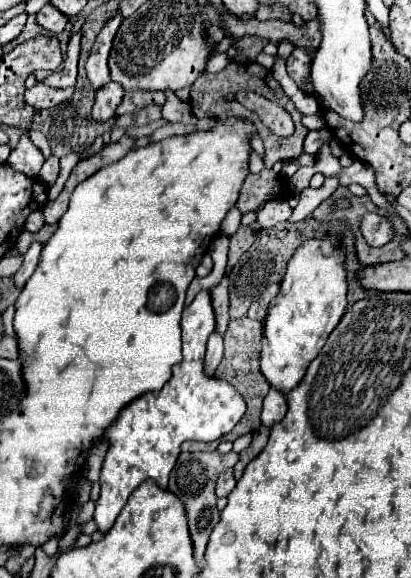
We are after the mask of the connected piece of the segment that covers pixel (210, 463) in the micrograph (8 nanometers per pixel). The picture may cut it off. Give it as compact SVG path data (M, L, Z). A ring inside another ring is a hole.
M182 452L170 472L170 484L168 490L172 490L186 506L186 514L188 514L188 526L190 526L190 534L192 534L192 542L194 542L194 550L196 550L196 560L202 562L204 560L204 550L208 544L208 536L212 532L212 528L216 526L216 522L220 520L220 512L216 510L216 494L214 494L214 486L216 486L216 478L234 468L234 464L238 462L238 454L236 452L228 452L228 454L220 454L220 452Z

